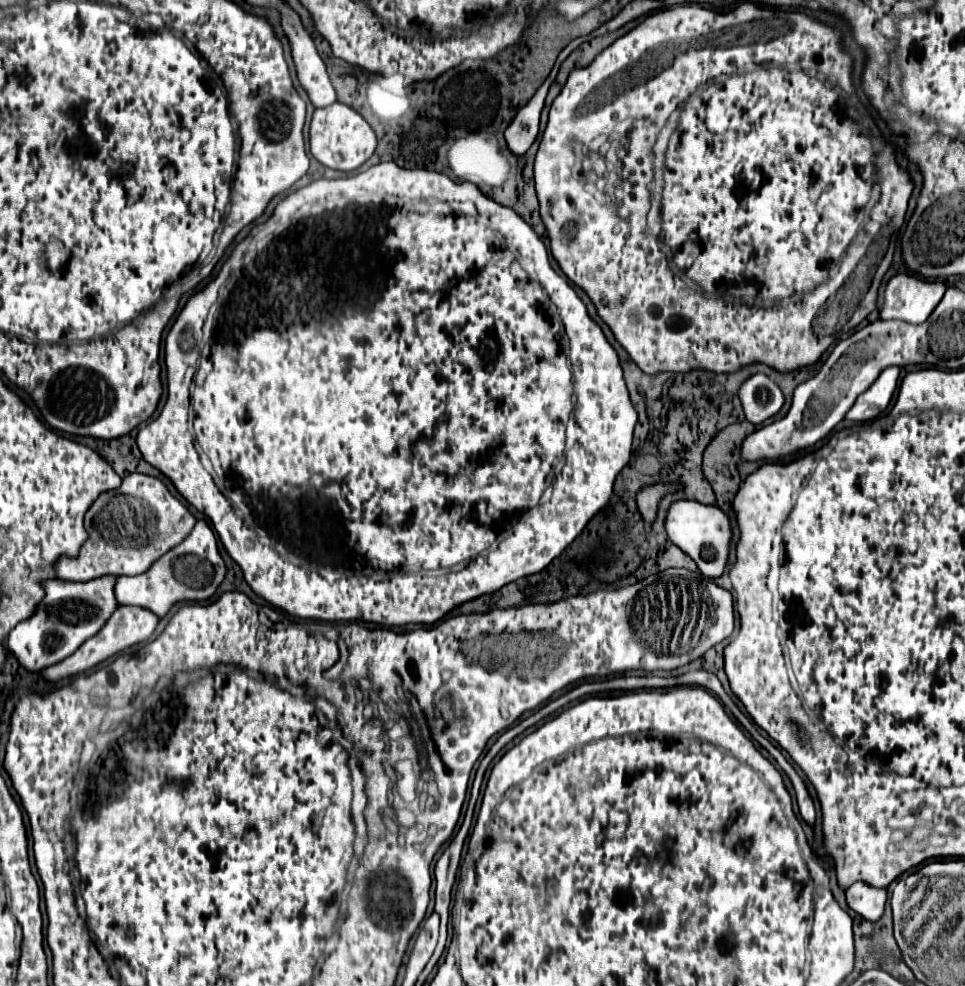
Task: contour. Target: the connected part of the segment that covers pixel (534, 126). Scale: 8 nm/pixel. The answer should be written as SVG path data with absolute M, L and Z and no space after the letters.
M549 75L549 79L537 89L537 95L533 101L529 101L511 121L511 125L505 129L505 139L507 145L511 149L511 153L515 155L525 155L525 151L533 145L533 141L537 139L539 133L539 113L543 109L543 101L545 101L545 91L549 89L549 85L553 83L553 75Z

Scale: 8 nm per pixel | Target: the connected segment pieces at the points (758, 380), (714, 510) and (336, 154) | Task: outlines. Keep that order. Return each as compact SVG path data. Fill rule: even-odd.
M763 373L749 377L739 391L739 399L743 403L743 411L747 421L759 425L769 417L777 415L783 407L783 393L781 389Z
M681 499L675 501L667 513L667 533L669 539L687 553L695 563L699 563L699 573L707 579L717 579L723 575L727 559L729 559L729 545L731 545L731 521L717 505L703 505L697 501Z
M333 103L329 107L315 109L309 131L309 151L325 167L339 171L355 171L373 155L375 147L377 147L377 137L371 125L351 107L343 103Z

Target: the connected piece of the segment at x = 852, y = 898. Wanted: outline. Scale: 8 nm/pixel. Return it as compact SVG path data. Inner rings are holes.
M855 883L845 893L847 893L847 905L855 913L859 913L863 919L875 923L883 917L885 903L887 903L887 891L885 889L877 891L873 887L863 885L863 883Z

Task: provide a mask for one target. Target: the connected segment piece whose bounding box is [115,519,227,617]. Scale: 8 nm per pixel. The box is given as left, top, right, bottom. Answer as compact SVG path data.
M201 519L197 521L191 535L183 543L167 551L159 561L155 561L149 571L135 577L119 577L115 595L121 605L139 605L159 617L165 617L169 609L179 601L205 601L213 597L217 587L223 583L225 573L227 569L219 555L217 539L211 527Z

